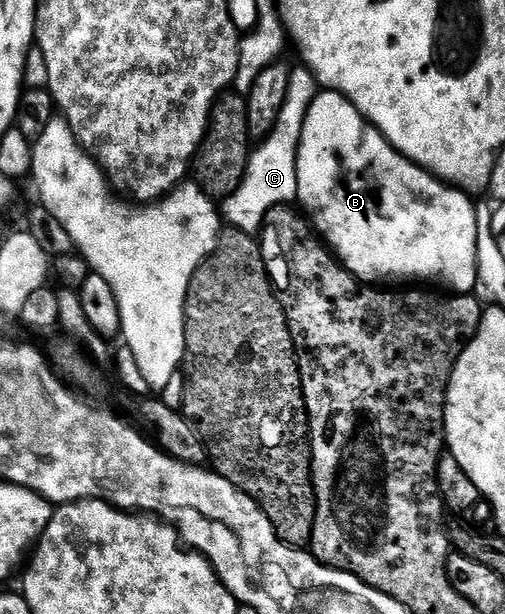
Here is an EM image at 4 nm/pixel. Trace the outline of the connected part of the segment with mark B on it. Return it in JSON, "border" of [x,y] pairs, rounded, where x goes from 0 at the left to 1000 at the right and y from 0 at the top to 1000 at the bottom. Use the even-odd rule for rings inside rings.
{"border":[[[640,147],[626,155],[612,173],[604,205],[596,212],[592,233],[592,256],[588,257],[588,332],[608,344],[606,357],[642,384],[646,402],[653,404],[681,436],[699,445],[713,459],[758,459],[750,456],[855,456],[861,463],[879,463],[879,471],[901,479],[939,477],[941,461],[949,451],[949,347],[945,332],[927,314],[903,306],[871,288],[851,282],[834,269],[818,265],[804,254],[794,252],[756,221],[727,194],[685,163],[673,150]]]}

